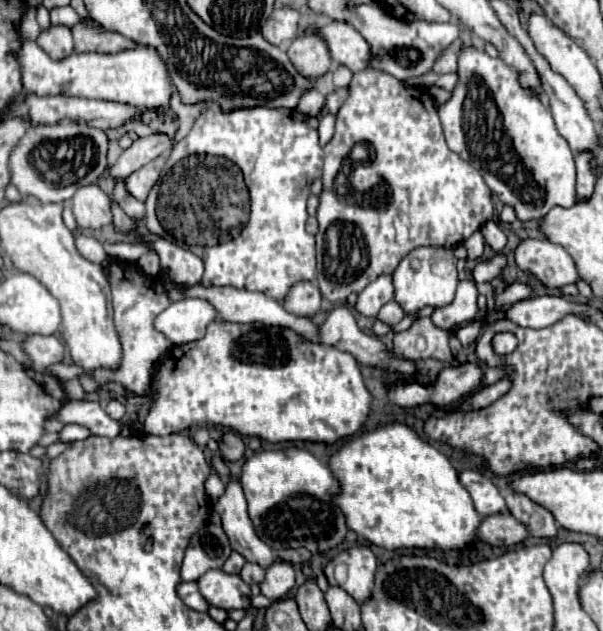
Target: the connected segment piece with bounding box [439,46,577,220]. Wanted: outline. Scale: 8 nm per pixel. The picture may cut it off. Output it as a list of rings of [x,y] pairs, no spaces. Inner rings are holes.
[[[463,46],[457,60],[457,86],[451,98],[439,108],[441,126],[447,146],[481,172],[485,184],[499,196],[505,206],[511,206],[519,220],[539,220],[551,206],[573,206],[575,196],[575,160],[567,140],[555,130],[551,112],[541,102],[537,92],[527,90],[519,82],[519,72],[507,66],[501,58],[491,58],[483,48]]]

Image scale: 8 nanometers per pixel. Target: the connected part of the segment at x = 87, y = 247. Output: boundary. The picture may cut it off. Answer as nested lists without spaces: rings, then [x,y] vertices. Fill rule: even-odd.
[[[81,236],[81,238],[75,240],[75,244],[77,244],[77,250],[81,252],[81,256],[95,262],[95,264],[101,264],[103,258],[107,256],[101,242],[95,240],[93,236]]]

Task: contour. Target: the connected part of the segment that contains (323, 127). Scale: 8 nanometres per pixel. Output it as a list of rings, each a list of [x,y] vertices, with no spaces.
[[[325,114],[319,122],[319,142],[321,142],[321,146],[325,146],[331,140],[333,130],[335,130],[335,114]]]

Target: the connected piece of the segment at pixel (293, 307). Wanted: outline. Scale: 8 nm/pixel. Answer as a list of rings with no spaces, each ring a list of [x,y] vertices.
[[[295,282],[291,290],[287,292],[287,298],[283,300],[283,308],[291,314],[299,316],[313,316],[319,312],[321,304],[321,292],[315,282]]]

